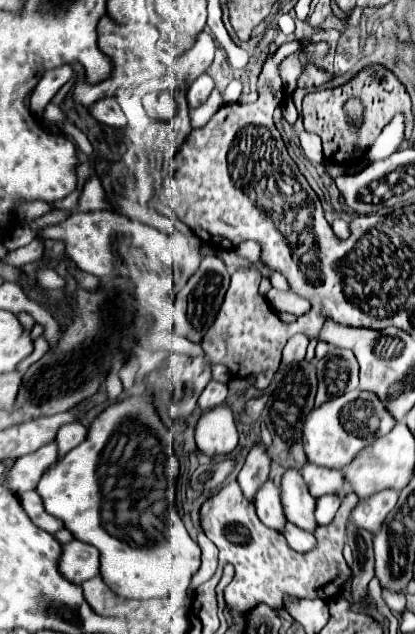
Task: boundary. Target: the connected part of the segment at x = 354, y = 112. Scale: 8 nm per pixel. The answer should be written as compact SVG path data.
M349 98L343 106L343 112L345 112L351 126L355 126L355 128L361 126L361 122L363 122L363 104L357 98Z

